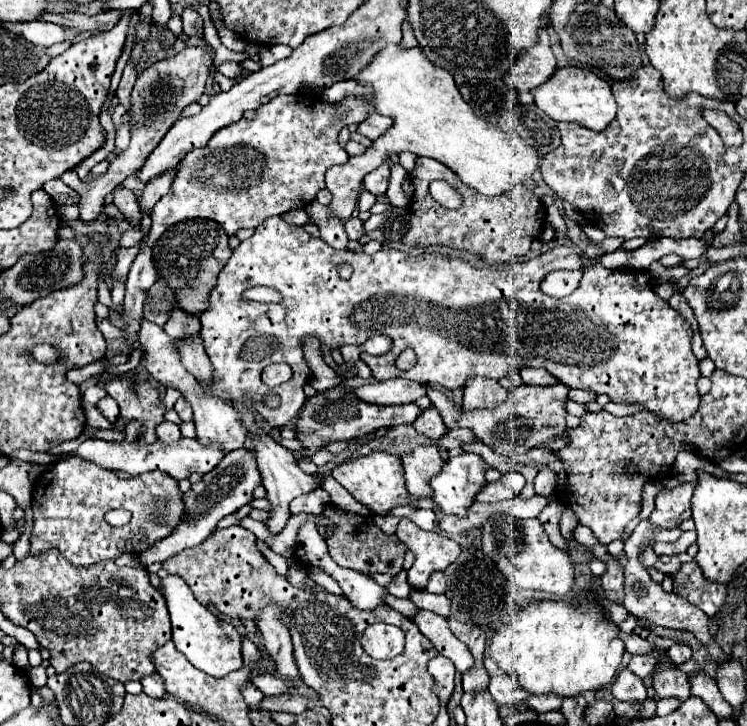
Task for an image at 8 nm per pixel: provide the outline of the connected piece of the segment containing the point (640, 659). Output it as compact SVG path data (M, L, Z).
M635 655L635 657L629 661L627 669L633 671L635 675L639 675L639 677L645 677L645 675L649 675L649 673L653 671L655 661L657 661L657 655Z

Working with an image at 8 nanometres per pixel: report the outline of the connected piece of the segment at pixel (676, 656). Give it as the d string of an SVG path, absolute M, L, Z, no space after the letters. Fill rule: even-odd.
M675 643L675 645L669 649L669 657L671 657L677 665L689 661L691 655L693 655L693 651L691 651L691 647L689 647L687 643Z

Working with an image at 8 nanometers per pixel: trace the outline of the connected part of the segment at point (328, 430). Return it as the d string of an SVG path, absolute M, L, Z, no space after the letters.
M343 385L329 389L325 393L317 393L305 403L303 415L297 421L297 439L303 441L303 445L309 449L303 453L303 457L311 457L323 443L329 441L347 441L355 439L367 433L373 433L383 427L395 427L395 425L411 425L423 409L417 403L405 403L405 405L393 405L393 407L381 407L381 405L365 405L365 401L357 401L357 397L349 397L345 393Z

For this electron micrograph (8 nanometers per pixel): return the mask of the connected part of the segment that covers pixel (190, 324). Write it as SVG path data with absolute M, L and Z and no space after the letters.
M175 309L173 315L169 317L169 321L163 325L163 329L167 331L167 335L173 341L181 341L181 339L189 339L189 337L199 337L201 323L197 317L185 317L185 313L181 313L181 309Z

